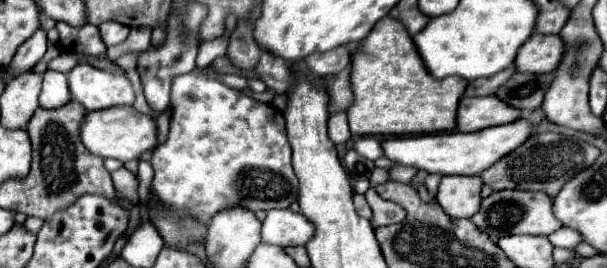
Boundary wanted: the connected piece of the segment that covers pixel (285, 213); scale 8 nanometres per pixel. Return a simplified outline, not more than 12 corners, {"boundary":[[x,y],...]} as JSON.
{"boundary":[[271,209],[261,223],[269,245],[305,245],[313,223],[291,209]]}

